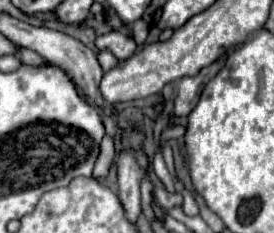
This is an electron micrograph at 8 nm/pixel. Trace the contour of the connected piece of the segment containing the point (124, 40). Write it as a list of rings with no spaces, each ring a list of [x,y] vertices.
[[[111,30],[111,32],[103,34],[103,36],[99,36],[95,40],[95,46],[99,50],[109,50],[119,60],[131,58],[131,54],[135,54],[135,50],[137,50],[135,40],[131,36],[127,36],[127,34],[121,34],[119,30]]]

